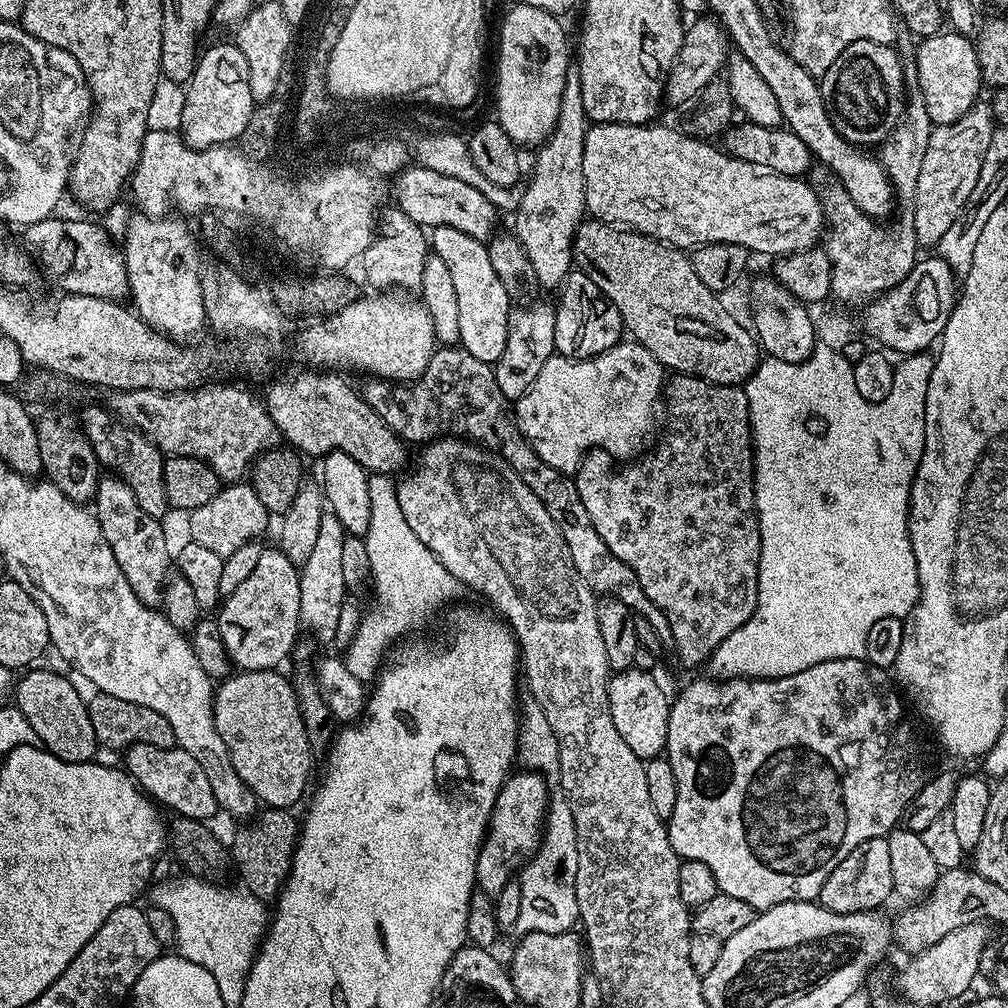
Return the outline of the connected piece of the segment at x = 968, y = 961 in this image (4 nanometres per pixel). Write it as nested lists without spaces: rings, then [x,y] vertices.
[[[984,922],[975,924],[963,924],[958,930],[950,930],[944,938],[938,938],[926,950],[915,953],[912,960],[900,972],[900,993],[907,1001],[914,1000],[918,1004],[944,1004],[947,1000],[956,1000],[972,984],[972,979],[978,976],[978,961],[982,950],[989,947],[988,940],[989,925]]]

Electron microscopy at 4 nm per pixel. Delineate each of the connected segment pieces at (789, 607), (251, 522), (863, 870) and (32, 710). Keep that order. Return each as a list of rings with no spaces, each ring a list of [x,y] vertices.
[[[821,347],[821,348],[820,348],[820,349],[819,349],[819,350],[817,350],[817,351],[815,351],[815,352],[813,352],[813,353],[812,353],[812,357],[811,357],[811,358],[810,358],[810,359],[808,359],[808,360],[807,360],[807,361],[806,361],[806,362],[802,362],[802,363],[801,363],[801,364],[782,364],[782,363],[779,363],[779,362],[764,362],[764,363],[761,363],[761,365],[760,365],[760,367],[759,367],[759,368],[757,368],[757,370],[756,370],[756,372],[755,372],[755,373],[754,373],[754,374],[753,374],[753,376],[751,376],[751,378],[749,378],[749,379],[748,379],[748,381],[746,381],[746,383],[745,383],[745,384],[744,384],[744,385],[743,385],[743,389],[744,389],[744,393],[745,393],[745,394],[746,394],[746,398],[747,398],[747,399],[748,399],[748,409],[749,409],[749,410],[750,410],[750,422],[751,422],[751,423],[752,423],[752,446],[753,446],[753,449],[754,449],[754,487],[755,487],[755,490],[756,490],[756,517],[757,517],[757,518],[758,518],[758,522],[759,522],[759,523],[760,523],[760,569],[759,569],[759,570],[758,570],[758,590],[757,590],[757,591],[756,591],[756,611],[755,611],[755,614],[753,614],[753,615],[752,615],[752,616],[751,616],[751,618],[750,618],[750,619],[749,619],[749,620],[748,620],[748,621],[747,621],[747,622],[745,622],[745,623],[744,623],[744,624],[743,624],[743,625],[741,625],[741,627],[740,627],[740,628],[739,628],[739,629],[738,629],[738,630],[734,630],[734,631],[733,631],[733,632],[732,632],[732,633],[730,633],[730,634],[729,634],[729,635],[728,635],[728,637],[726,637],[726,639],[725,639],[725,640],[723,640],[723,641],[722,641],[722,643],[721,643],[721,644],[720,644],[720,645],[719,645],[719,646],[717,646],[717,647],[716,647],[716,649],[715,649],[715,651],[714,651],[714,652],[713,652],[713,653],[712,653],[712,655],[711,655],[711,657],[710,657],[710,664],[713,664],[713,666],[714,666],[714,667],[716,667],[716,672],[717,672],[717,674],[718,674],[718,675],[720,675],[720,676],[724,676],[724,675],[725,675],[725,676],[724,676],[724,677],[727,677],[727,676],[729,676],[729,677],[732,677],[732,678],[775,678],[775,677],[777,677],[777,676],[789,676],[789,675],[790,675],[790,674],[798,674],[798,673],[799,673],[799,672],[801,672],[801,671],[802,671],[802,670],[806,670],[806,669],[807,669],[807,668],[809,668],[809,667],[810,667],[810,666],[814,666],[814,665],[815,665],[815,664],[821,664],[821,663],[822,663],[822,662],[826,662],[826,661],[827,661],[827,660],[850,660],[850,659],[853,659],[853,658],[860,658],[860,657],[863,657],[863,656],[864,656],[864,651],[865,651],[865,650],[866,650],[866,634],[870,634],[870,626],[874,626],[874,622],[878,622],[878,618],[886,618],[886,617],[887,617],[887,616],[899,616],[899,617],[901,617],[901,618],[904,618],[904,617],[907,617],[907,616],[908,616],[908,615],[909,615],[909,613],[911,613],[911,611],[912,611],[912,609],[913,609],[913,608],[915,608],[915,606],[916,606],[916,601],[917,601],[917,600],[919,600],[919,598],[920,598],[920,583],[919,583],[919,582],[918,582],[918,566],[917,566],[917,565],[916,565],[916,559],[915,559],[915,558],[914,558],[914,550],[913,550],[913,549],[912,549],[912,543],[911,543],[911,542],[910,542],[910,534],[909,534],[909,533],[908,533],[908,499],[909,499],[909,498],[910,498],[910,490],[911,490],[911,489],[912,489],[912,480],[913,480],[913,478],[915,478],[915,476],[916,476],[916,471],[917,471],[917,470],[918,470],[918,466],[919,466],[919,465],[920,465],[920,459],[921,459],[921,458],[922,458],[922,454],[923,454],[923,453],[924,453],[924,403],[925,403],[925,402],[926,402],[926,390],[927,390],[927,389],[928,389],[928,383],[929,383],[929,382],[930,382],[930,374],[931,374],[931,373],[932,373],[932,371],[933,371],[933,370],[934,370],[934,356],[933,356],[933,353],[932,353],[932,352],[931,352],[931,351],[928,351],[928,350],[925,350],[925,351],[923,351],[923,352],[917,352],[917,353],[915,353],[915,354],[908,354],[908,355],[905,355],[905,356],[904,356],[904,357],[903,357],[903,359],[901,359],[901,360],[904,360],[904,361],[902,361],[902,362],[901,362],[901,364],[899,364],[899,363],[897,363],[897,364],[896,364],[896,365],[895,365],[895,368],[894,368],[894,371],[893,371],[893,374],[892,374],[892,392],[891,392],[891,393],[890,393],[890,394],[886,394],[886,398],[885,398],[885,399],[884,399],[884,400],[883,400],[883,401],[882,401],[882,402],[878,402],[878,403],[877,403],[877,404],[871,404],[871,403],[870,403],[870,402],[866,402],[866,401],[865,401],[865,400],[864,400],[864,399],[863,399],[863,398],[862,398],[862,394],[858,394],[858,390],[854,390],[854,374],[853,374],[853,373],[852,373],[852,366],[853,366],[853,364],[852,364],[852,363],[851,363],[851,362],[849,362],[849,360],[847,360],[847,359],[846,359],[846,357],[844,357],[844,353],[843,353],[843,351],[840,351],[840,350],[836,350],[836,352],[831,352],[831,350],[830,350],[830,349],[828,349],[828,348],[824,348],[824,349],[823,349],[823,348],[824,348],[824,347]]]
[[[232,482],[221,491],[219,496],[208,502],[206,506],[191,509],[188,520],[188,532],[191,543],[206,546],[206,550],[214,550],[214,554],[227,558],[234,554],[243,544],[253,543],[264,532],[270,513],[252,489],[251,483]]]
[[[879,836],[854,846],[854,850],[850,850],[850,854],[846,854],[846,858],[842,858],[838,866],[834,866],[830,878],[826,878],[822,886],[818,900],[832,912],[854,914],[879,909],[884,906],[880,904],[886,903],[888,895],[891,897],[893,892],[892,875],[890,874],[890,846],[885,837]]]
[[[40,667],[25,671],[21,675],[25,676],[15,681],[14,704],[26,716],[47,751],[71,764],[87,764],[95,757],[92,755],[98,749],[98,741],[94,734],[94,722],[90,722],[85,697],[80,697],[79,690],[66,677]]]

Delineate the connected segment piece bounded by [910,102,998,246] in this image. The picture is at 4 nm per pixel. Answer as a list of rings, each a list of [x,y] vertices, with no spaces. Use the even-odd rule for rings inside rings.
[[[988,102],[976,103],[966,110],[966,114],[962,114],[962,118],[958,118],[958,122],[933,127],[930,142],[926,146],[926,158],[922,158],[922,170],[918,174],[916,197],[910,205],[914,214],[917,245],[939,245],[942,234],[950,230],[978,183],[984,155],[986,150],[990,150],[992,134],[997,127],[992,119],[992,105]]]

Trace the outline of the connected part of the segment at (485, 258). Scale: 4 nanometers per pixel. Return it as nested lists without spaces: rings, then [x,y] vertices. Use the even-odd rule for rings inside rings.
[[[442,226],[431,229],[430,248],[434,255],[446,262],[454,281],[454,290],[458,293],[459,347],[474,354],[478,362],[495,365],[496,360],[502,358],[502,350],[506,350],[508,313],[513,302],[507,296],[498,274],[494,274],[487,247],[481,241],[470,238],[470,234],[462,234],[462,230]]]

